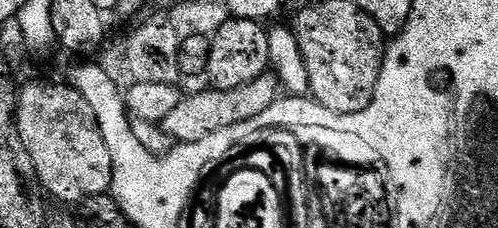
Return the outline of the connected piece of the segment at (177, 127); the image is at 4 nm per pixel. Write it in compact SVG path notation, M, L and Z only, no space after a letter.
M271 72L257 76L257 80L249 80L249 84L241 84L241 88L206 89L199 90L196 94L188 93L181 100L181 104L177 104L177 108L173 108L169 116L165 116L161 124L162 130L174 138L176 143L205 140L205 136L213 132L221 132L221 128L229 128L231 124L253 120L253 116L261 116L265 108L269 108L281 97L279 79Z

